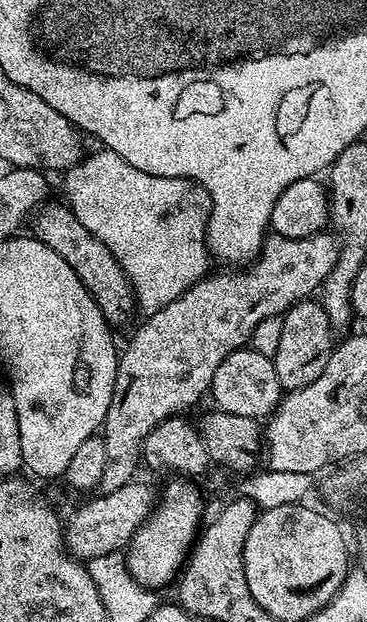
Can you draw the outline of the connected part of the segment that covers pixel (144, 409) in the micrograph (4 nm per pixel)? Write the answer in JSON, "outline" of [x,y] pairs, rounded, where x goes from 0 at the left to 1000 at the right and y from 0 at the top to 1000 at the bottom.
{"outline":[[[875,373],[826,384],[787,384],[738,375],[714,391],[714,402],[700,415],[668,431],[616,431],[608,441],[564,439],[523,463],[512,463],[469,489],[436,495],[420,505],[401,505],[384,514],[387,526],[338,556],[322,579],[316,598],[316,624],[305,637],[305,650],[294,656],[294,669],[283,686],[283,703],[294,720],[294,746],[283,752],[283,765],[272,765],[264,786],[281,794],[316,791],[316,785],[338,785],[338,778],[368,773],[365,762],[381,751],[387,715],[414,695],[452,672],[471,672],[499,662],[518,662],[550,638],[575,632],[580,606],[602,582],[635,563],[657,563],[673,555],[708,514],[755,511],[804,492],[809,486],[831,486],[845,473],[875,461],[877,453],[899,442],[921,416],[924,384],[907,375]]]}

